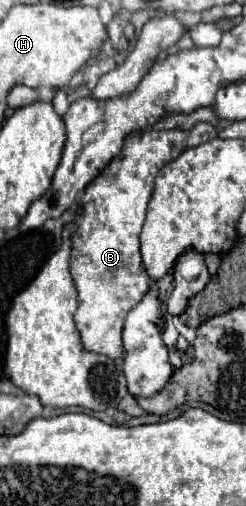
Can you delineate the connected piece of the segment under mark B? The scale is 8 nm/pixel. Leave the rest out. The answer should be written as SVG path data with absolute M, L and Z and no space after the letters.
M197 122L189 130L143 130L129 134L117 158L83 194L83 216L77 230L71 234L71 276L79 294L75 324L81 334L83 348L109 358L125 354L121 330L127 312L151 288L141 252L139 234L145 222L145 210L153 192L153 182L161 166L177 158L183 150L199 146L217 136L217 130L207 122Z

